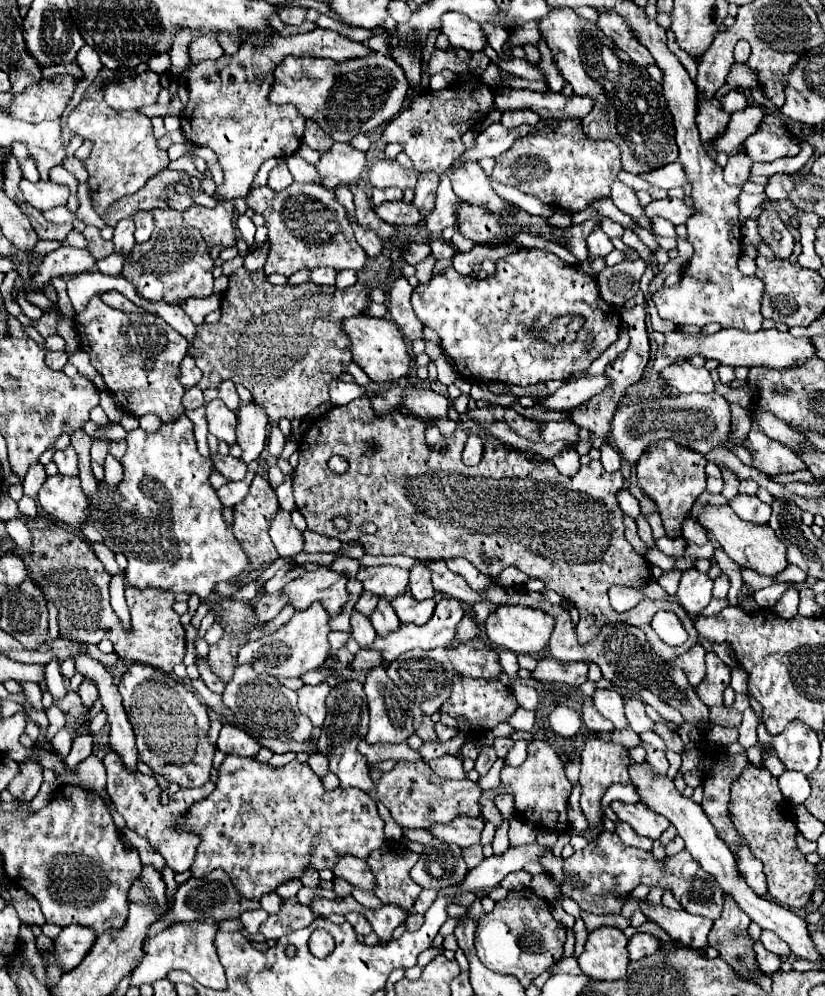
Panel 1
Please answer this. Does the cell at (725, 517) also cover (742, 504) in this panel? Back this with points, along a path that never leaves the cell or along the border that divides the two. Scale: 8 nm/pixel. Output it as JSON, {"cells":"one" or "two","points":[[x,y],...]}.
{"cells":"two","points":[[728,503],[728,505],[730,505],[730,507],[732,507],[732,509],[736,512],[736,515],[740,516],[740,519],[757,524],[768,524]]}

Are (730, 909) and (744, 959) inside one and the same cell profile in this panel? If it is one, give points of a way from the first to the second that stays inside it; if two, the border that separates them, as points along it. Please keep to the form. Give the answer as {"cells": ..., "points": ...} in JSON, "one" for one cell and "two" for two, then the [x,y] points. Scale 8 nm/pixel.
{"cells":"one","points":[[729,936]]}

